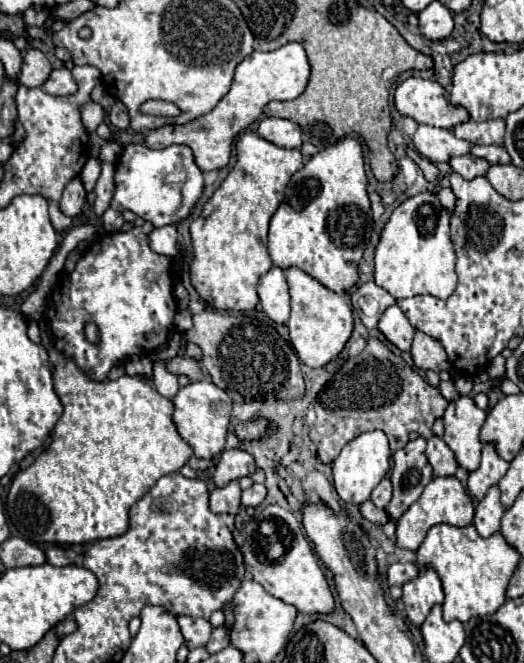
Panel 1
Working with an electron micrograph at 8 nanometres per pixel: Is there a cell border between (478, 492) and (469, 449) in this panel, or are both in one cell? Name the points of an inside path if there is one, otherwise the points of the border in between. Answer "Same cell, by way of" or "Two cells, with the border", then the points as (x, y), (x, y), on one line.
Two cells, with the border (469, 474), (473, 473), (479, 467), (483, 444)

